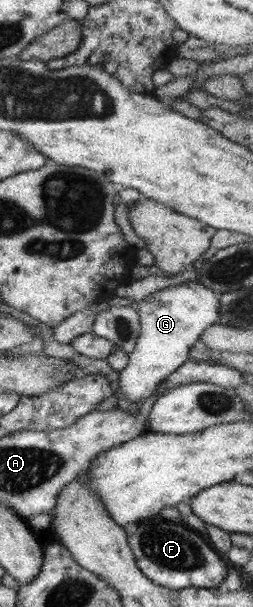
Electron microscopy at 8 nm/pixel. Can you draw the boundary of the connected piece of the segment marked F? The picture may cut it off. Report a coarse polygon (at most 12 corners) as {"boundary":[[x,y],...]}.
{"boundary":[[180,522],[136,524],[141,572],[174,591],[217,589],[230,563]]}

